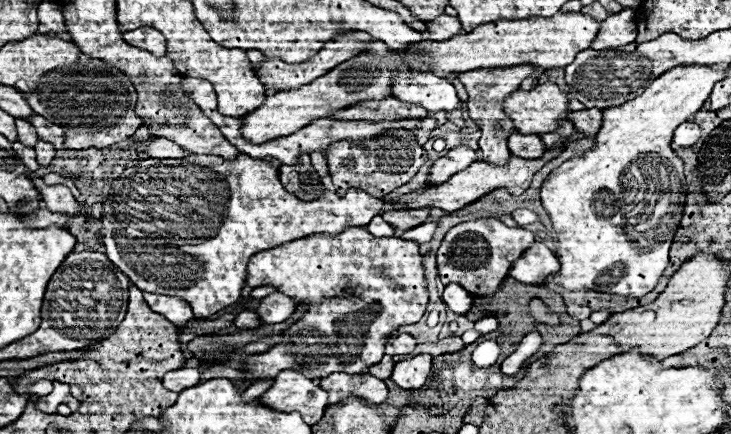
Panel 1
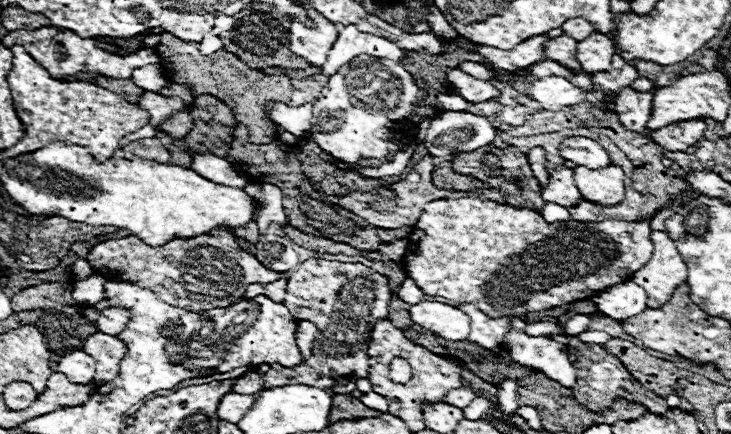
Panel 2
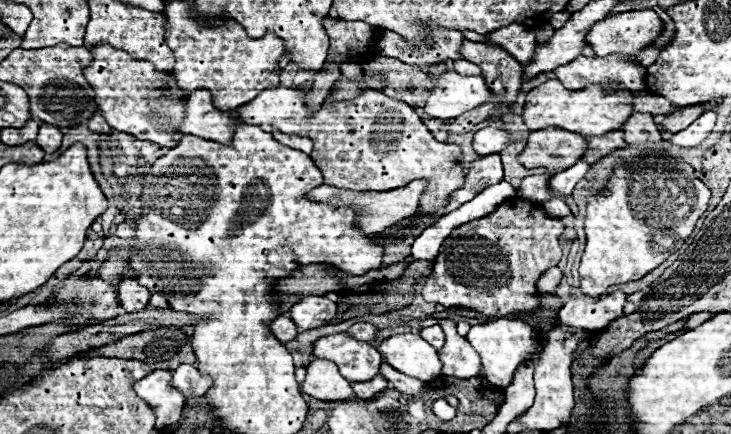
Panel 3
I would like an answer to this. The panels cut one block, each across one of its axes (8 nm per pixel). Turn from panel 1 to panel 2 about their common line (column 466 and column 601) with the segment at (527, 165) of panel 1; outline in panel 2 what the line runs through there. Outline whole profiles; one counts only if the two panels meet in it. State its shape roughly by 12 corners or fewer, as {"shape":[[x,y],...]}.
{"shape":[[574,168],[580,194],[596,204],[624,200],[624,170]]}

